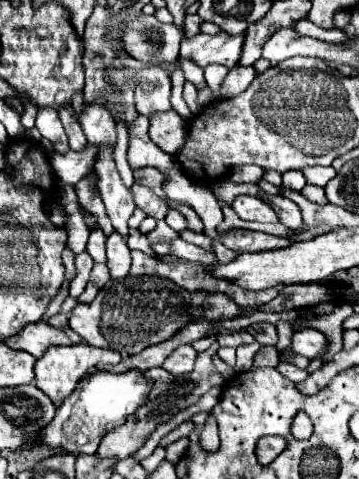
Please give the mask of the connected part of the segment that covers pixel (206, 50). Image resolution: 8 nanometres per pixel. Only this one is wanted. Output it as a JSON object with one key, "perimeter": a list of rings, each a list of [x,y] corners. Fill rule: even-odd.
{"perimeter":[[[223,31],[217,35],[197,35],[181,41],[181,57],[193,59],[199,67],[219,63],[231,69],[239,63],[243,41],[245,41],[245,33],[237,37],[231,37]]]}

